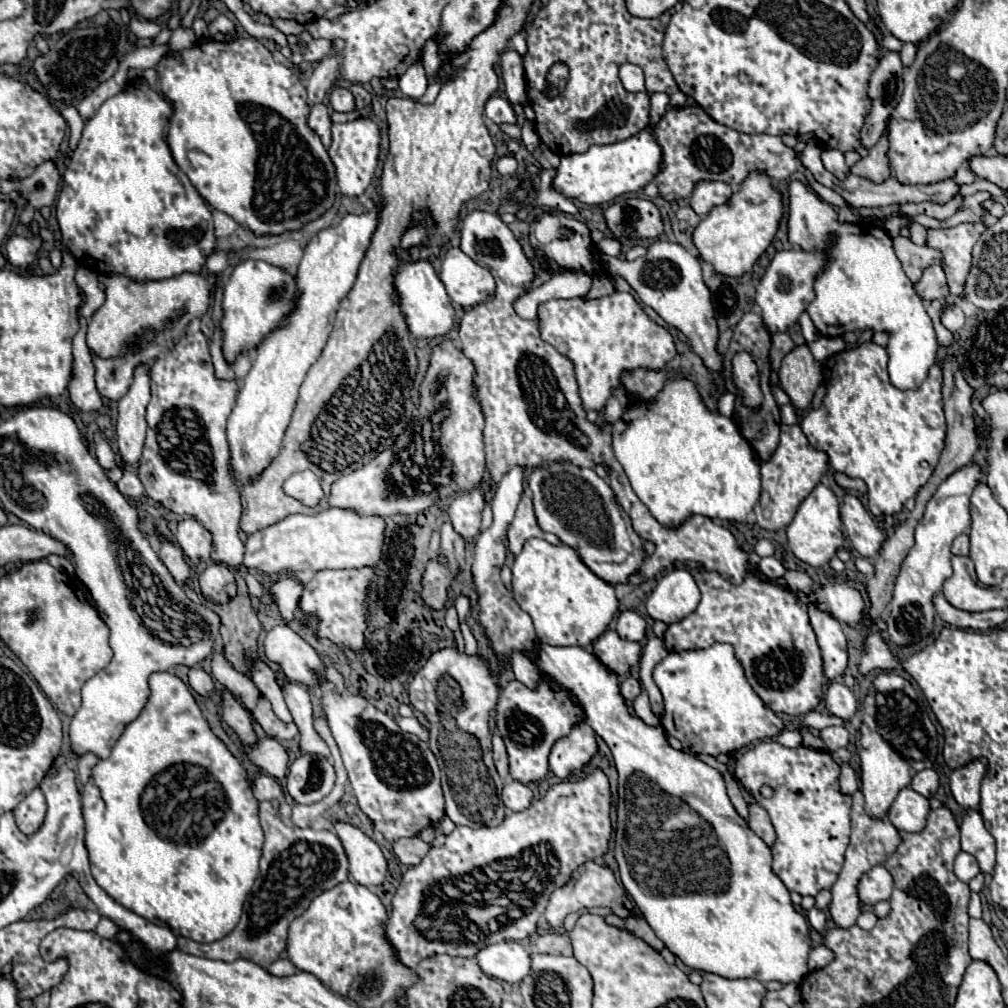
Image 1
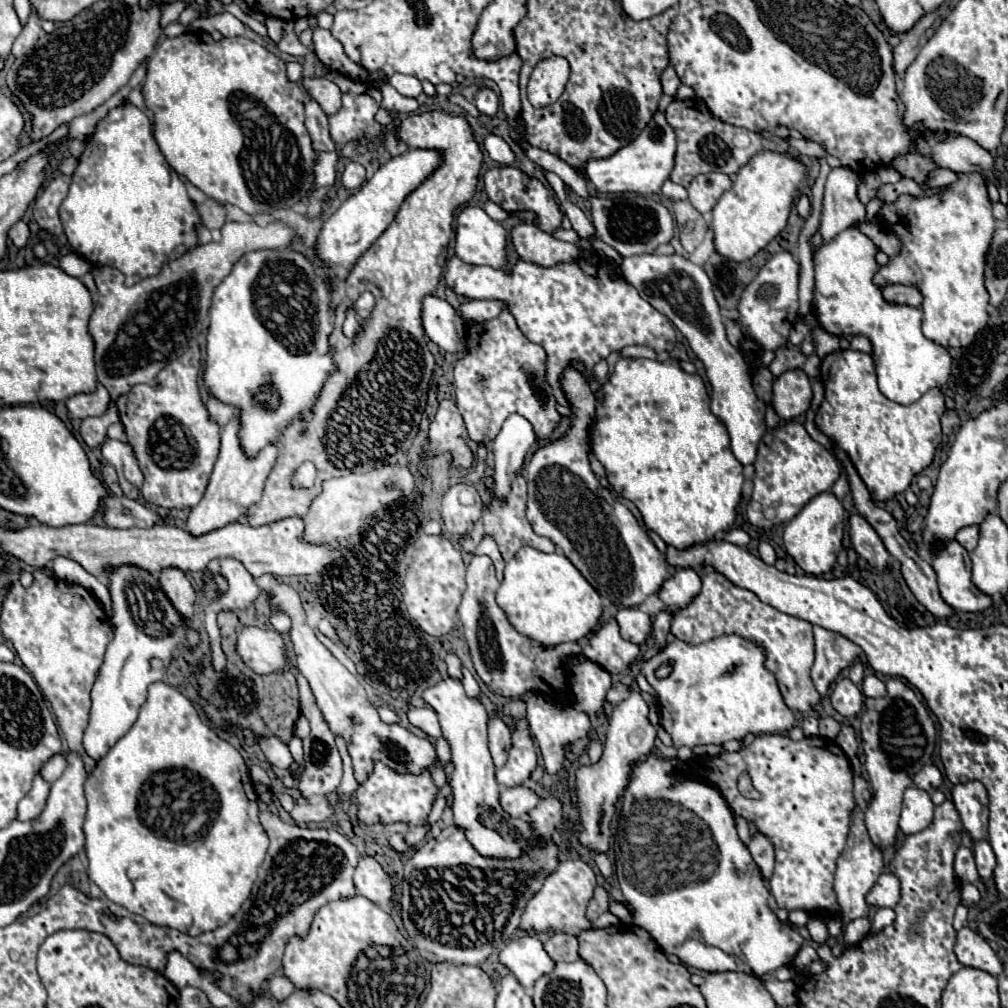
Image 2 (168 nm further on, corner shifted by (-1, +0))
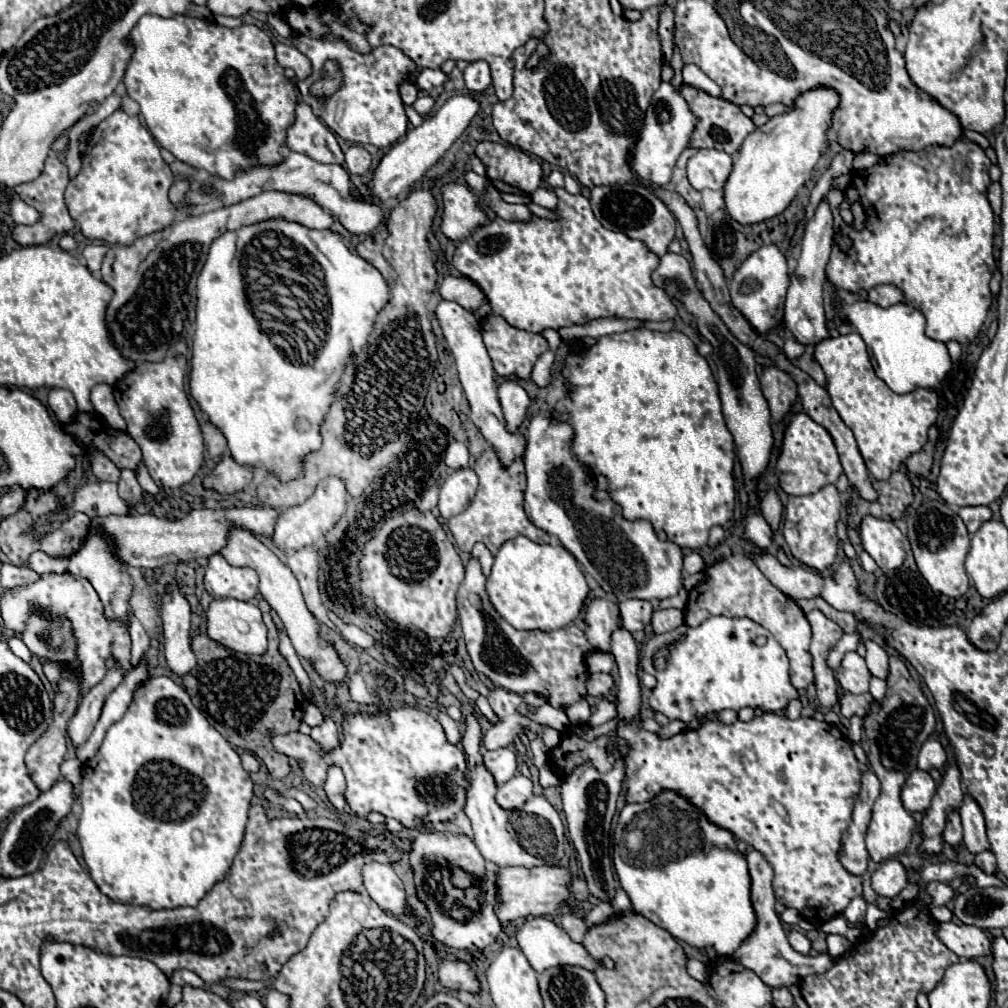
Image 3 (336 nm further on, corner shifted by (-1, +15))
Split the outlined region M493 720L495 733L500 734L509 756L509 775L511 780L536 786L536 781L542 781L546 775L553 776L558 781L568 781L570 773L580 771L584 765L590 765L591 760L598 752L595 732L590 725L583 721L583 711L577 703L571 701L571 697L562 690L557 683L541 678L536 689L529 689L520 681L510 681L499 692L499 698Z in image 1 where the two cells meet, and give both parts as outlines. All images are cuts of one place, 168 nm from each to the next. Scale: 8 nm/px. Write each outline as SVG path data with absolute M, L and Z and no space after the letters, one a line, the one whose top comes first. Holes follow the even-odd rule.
M541 678L536 689L529 689L520 681L510 681L506 687L499 692L499 698L495 709L495 718L493 720L495 733L500 734L507 749L509 756L509 775L511 780L520 781L520 783L536 786L536 781L542 781L546 775L549 777L548 758L550 749L554 742L568 735L576 725L582 722L583 711L577 703L571 701L571 697L565 690L562 690L557 683L548 679Z
M576 723L570 733L554 742L548 758L550 775L556 775L558 781L568 781L570 773L580 771L584 765L590 765L598 752L595 732L590 725Z

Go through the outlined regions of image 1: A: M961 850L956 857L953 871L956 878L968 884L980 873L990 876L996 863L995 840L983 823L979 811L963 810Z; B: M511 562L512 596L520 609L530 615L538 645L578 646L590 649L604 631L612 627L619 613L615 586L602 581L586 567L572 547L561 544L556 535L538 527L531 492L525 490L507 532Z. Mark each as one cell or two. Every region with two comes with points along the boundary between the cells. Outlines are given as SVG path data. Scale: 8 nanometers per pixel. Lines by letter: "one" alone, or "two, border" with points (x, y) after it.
A: two, border (960, 850), (969, 852), (973, 856), (981, 872)
B: two, border (561, 544), (552, 544), (543, 538), (528, 538), (520, 550), (512, 557)

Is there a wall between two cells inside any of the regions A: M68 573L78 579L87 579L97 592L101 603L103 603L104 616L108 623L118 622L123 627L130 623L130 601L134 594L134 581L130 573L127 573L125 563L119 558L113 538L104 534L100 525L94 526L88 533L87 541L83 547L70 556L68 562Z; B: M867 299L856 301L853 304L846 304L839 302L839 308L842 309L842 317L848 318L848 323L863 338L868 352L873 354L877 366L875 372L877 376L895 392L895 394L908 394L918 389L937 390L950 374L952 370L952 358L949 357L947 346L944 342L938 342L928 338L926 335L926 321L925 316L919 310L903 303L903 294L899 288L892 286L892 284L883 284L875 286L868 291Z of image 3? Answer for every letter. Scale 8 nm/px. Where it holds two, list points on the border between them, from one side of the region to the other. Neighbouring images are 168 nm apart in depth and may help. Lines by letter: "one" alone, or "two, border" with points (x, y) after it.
A: one
B: two, border (867, 300), (880, 307), (887, 307), (902, 301)

